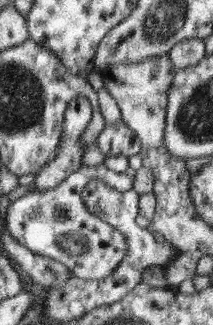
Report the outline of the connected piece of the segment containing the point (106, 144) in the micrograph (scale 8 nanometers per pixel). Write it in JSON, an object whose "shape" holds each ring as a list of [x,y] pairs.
{"shape":[[[119,119],[115,123],[107,123],[99,135],[97,145],[105,156],[124,155],[129,157],[140,153],[142,148],[137,135],[129,129],[123,119]]]}

